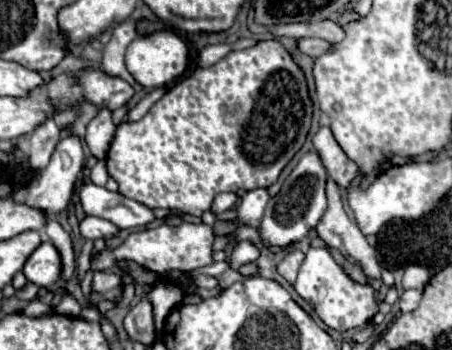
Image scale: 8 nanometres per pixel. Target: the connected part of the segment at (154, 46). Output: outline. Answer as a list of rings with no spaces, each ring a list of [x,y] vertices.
[[[154,31],[134,39],[126,51],[126,67],[132,77],[146,89],[164,87],[178,79],[188,67],[188,47],[174,31]]]

